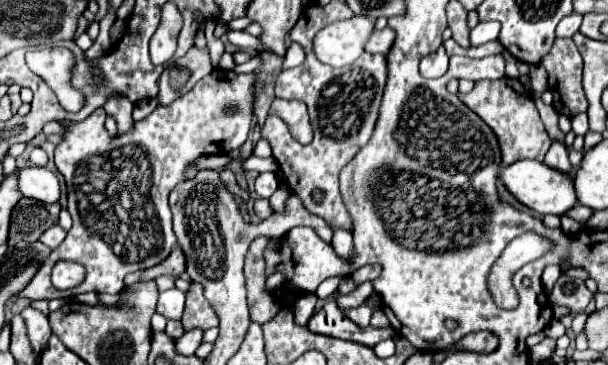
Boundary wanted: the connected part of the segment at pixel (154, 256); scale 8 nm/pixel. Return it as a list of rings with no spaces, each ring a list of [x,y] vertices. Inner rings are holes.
[[[213,70],[199,80],[193,90],[167,106],[157,106],[147,118],[135,122],[133,128],[121,136],[107,134],[103,107],[81,122],[59,120],[67,132],[55,146],[55,166],[67,184],[67,210],[73,216],[73,226],[17,298],[53,300],[91,290],[119,294],[123,278],[129,272],[145,270],[165,260],[177,244],[171,224],[169,192],[183,180],[181,174],[189,162],[199,156],[223,154],[229,142],[233,152],[247,140],[253,120],[253,80],[255,74]],[[103,228],[119,228],[123,254],[115,254],[111,242],[103,238]],[[57,260],[83,264],[87,268],[85,282],[73,290],[53,288],[51,268]]]

